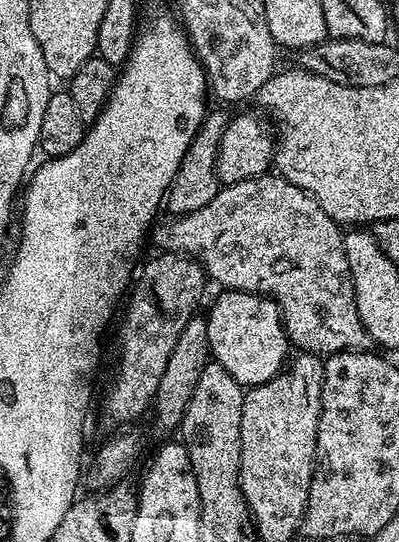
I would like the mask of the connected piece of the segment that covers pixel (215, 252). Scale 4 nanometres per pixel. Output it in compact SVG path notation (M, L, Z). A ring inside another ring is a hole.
M262 176L236 182L230 186L221 186L217 191L215 200L211 200L211 204L203 204L203 208L199 208L199 212L182 214L176 220L173 220L170 226L162 228L160 249L165 252L180 252L190 258L196 258L201 267L204 268L206 275L212 281L214 278L225 290L246 290L248 294L260 294L272 298L277 303L277 307L281 309L281 322L285 325L285 333L289 335L290 343L298 351L328 356L338 354L340 350L369 350L371 343L363 324L359 320L359 312L355 304L355 292L353 291L353 281L345 255L345 239L342 227L334 222L331 216L327 216L327 212L323 212L323 208L314 200L312 194L308 194L303 188L291 184L286 178L269 177Z

